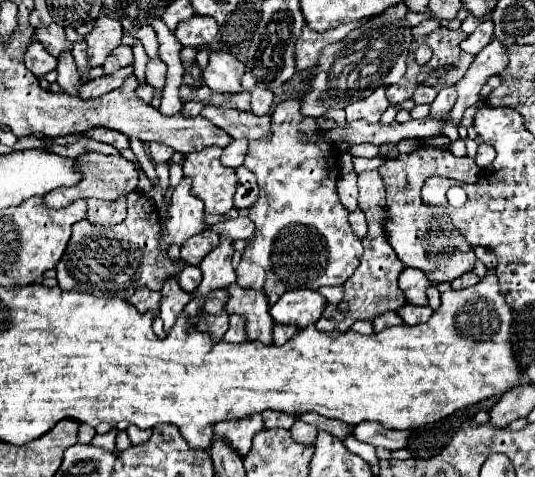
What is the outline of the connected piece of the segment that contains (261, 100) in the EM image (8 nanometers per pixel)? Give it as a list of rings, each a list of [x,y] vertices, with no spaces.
[[[254,87],[250,91],[250,95],[252,95],[252,101],[250,101],[250,107],[252,109],[250,111],[254,115],[268,115],[270,113],[270,107],[272,107],[272,99],[274,99],[272,91],[262,89],[262,87]]]

